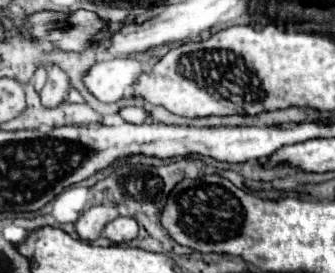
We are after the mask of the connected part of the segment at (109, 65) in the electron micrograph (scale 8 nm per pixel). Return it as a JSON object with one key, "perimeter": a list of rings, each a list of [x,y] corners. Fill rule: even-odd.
{"perimeter":[[[113,58],[107,62],[95,62],[85,74],[85,88],[101,102],[117,102],[129,96],[129,84],[137,80],[137,72],[145,68],[135,58]]]}

